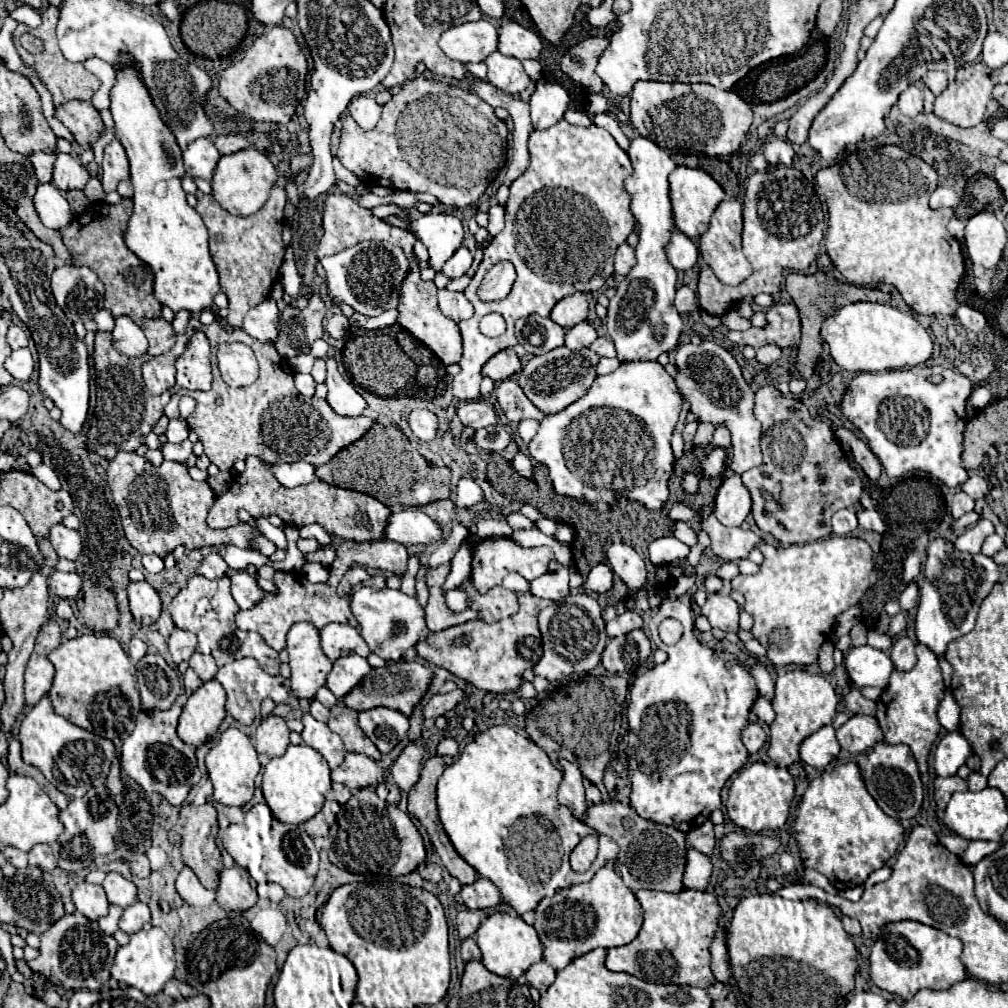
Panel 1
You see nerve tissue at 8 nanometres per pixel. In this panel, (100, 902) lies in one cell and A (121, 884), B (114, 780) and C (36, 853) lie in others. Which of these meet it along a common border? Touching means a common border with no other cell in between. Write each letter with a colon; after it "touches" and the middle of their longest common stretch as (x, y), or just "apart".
A: touches (105, 894)
B: apart
C: apart

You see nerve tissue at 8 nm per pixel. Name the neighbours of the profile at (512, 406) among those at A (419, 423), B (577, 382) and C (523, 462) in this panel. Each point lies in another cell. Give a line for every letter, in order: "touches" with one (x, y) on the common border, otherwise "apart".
A: apart
B: touches (530, 400)
C: apart

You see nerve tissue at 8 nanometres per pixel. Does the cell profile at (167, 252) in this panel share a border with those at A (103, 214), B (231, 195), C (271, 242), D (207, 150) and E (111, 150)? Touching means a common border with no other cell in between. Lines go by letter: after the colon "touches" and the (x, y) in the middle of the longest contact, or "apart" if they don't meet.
A: touches (138, 256)
B: apart
C: touches (208, 246)
D: touches (183, 163)
E: touches (126, 156)

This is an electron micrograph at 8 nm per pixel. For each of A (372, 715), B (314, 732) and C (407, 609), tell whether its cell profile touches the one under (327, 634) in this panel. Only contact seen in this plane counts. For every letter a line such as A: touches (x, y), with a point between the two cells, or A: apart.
A: apart
B: apart
C: touches (364, 639)

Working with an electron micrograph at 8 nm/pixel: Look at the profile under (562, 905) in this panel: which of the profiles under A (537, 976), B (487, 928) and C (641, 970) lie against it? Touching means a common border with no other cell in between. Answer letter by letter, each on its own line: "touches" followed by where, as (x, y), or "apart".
A: touches (549, 964)
B: touches (539, 939)
C: touches (640, 927)

